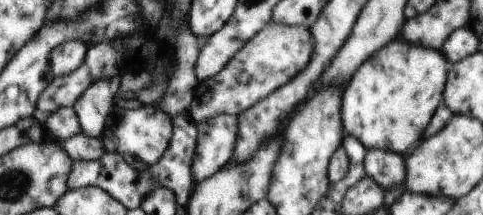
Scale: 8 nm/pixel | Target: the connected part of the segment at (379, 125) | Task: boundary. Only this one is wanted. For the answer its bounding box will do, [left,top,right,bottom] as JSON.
[340,36,449,155]

